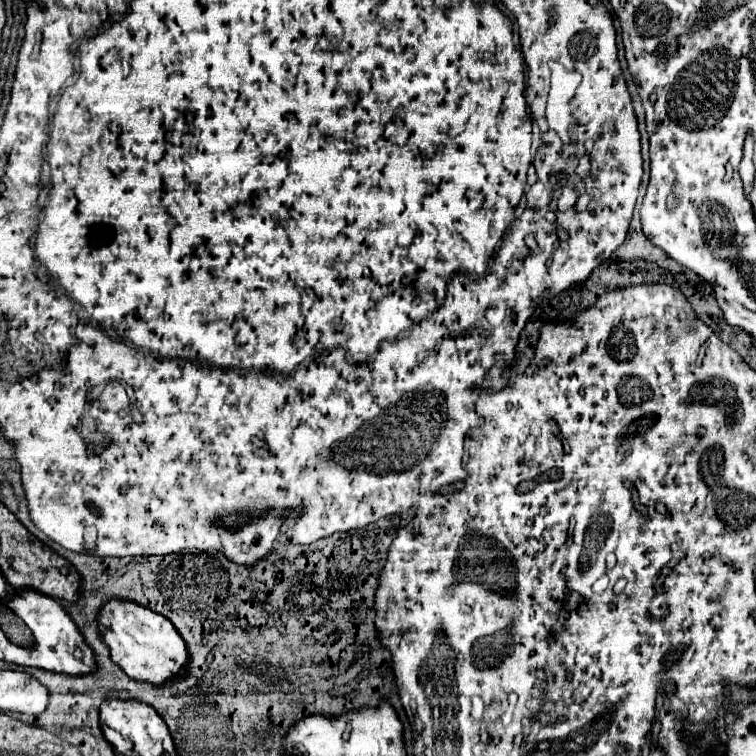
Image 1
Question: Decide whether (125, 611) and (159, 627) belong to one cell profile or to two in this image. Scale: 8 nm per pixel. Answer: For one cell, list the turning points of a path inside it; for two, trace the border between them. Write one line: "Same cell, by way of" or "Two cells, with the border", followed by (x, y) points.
Same cell, by way of (142, 617)

